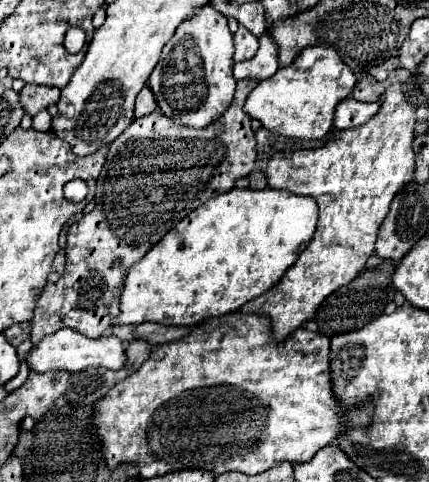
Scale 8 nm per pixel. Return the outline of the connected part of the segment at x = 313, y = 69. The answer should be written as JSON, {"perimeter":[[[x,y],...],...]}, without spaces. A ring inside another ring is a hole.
{"perimeter":[[[308,47],[288,67],[280,67],[272,77],[264,79],[246,99],[244,111],[258,119],[268,131],[284,137],[298,139],[324,139],[332,127],[334,107],[342,99],[352,97],[358,77],[350,67],[342,63],[336,51],[330,47]]]}

